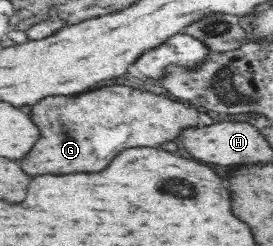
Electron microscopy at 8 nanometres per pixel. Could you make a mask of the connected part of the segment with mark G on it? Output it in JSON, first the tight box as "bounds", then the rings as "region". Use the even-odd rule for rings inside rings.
{"bounds":[21,85,199,175],"region":[[[113,85],[103,89],[93,89],[77,97],[51,97],[39,105],[31,107],[31,119],[41,129],[41,139],[35,149],[31,149],[21,161],[27,175],[67,175],[67,173],[99,173],[103,171],[121,151],[129,147],[159,147],[181,137],[181,131],[198,127],[199,112],[182,101],[167,99],[127,85]]]}

